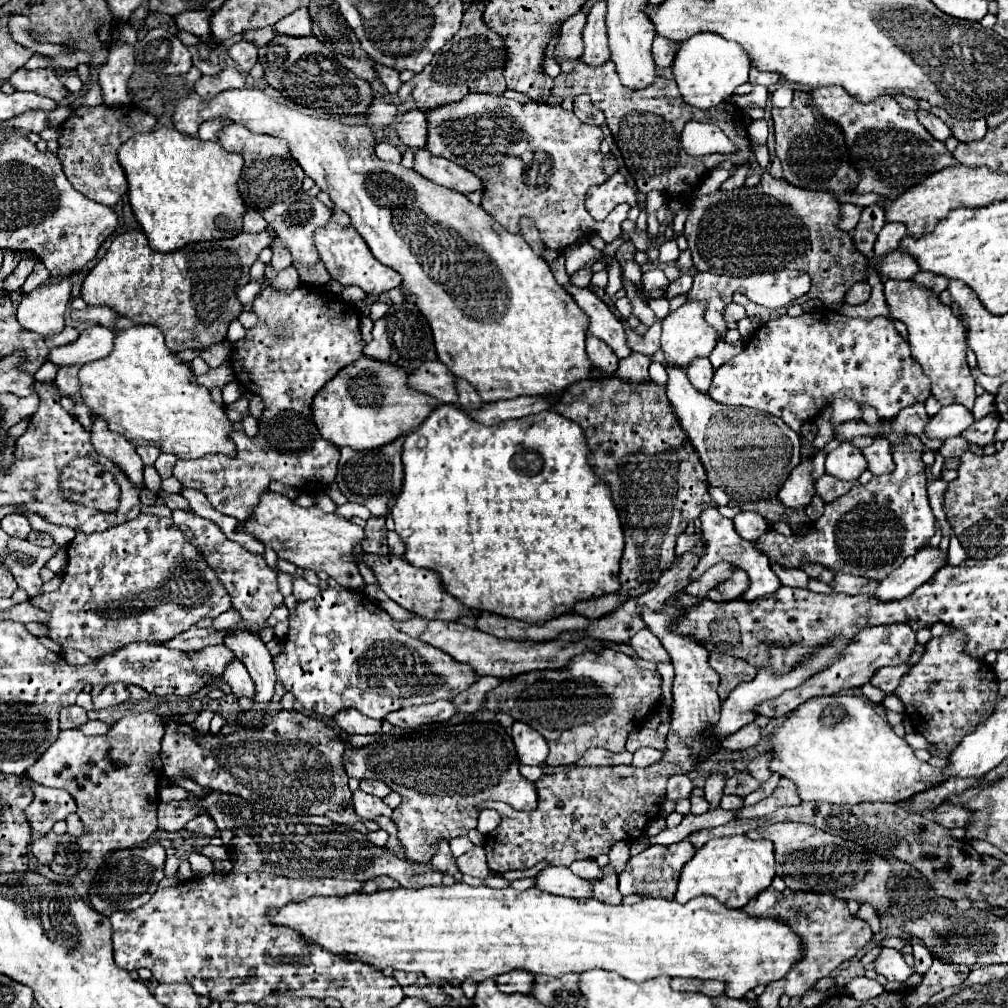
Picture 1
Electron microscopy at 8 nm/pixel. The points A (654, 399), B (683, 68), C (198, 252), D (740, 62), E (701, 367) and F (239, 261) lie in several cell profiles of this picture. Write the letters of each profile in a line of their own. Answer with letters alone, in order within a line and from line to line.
A
B D
C F
E

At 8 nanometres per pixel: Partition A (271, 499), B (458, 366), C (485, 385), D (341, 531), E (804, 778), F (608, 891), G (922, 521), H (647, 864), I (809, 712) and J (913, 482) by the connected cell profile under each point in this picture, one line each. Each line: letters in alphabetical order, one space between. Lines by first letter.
A D
B C
E I
F
G J
H

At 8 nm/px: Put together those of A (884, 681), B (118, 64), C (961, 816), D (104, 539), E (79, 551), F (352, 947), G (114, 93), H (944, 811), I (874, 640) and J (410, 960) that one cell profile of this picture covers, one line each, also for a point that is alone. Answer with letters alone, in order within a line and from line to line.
A
B G
C H
D E
F J
I

